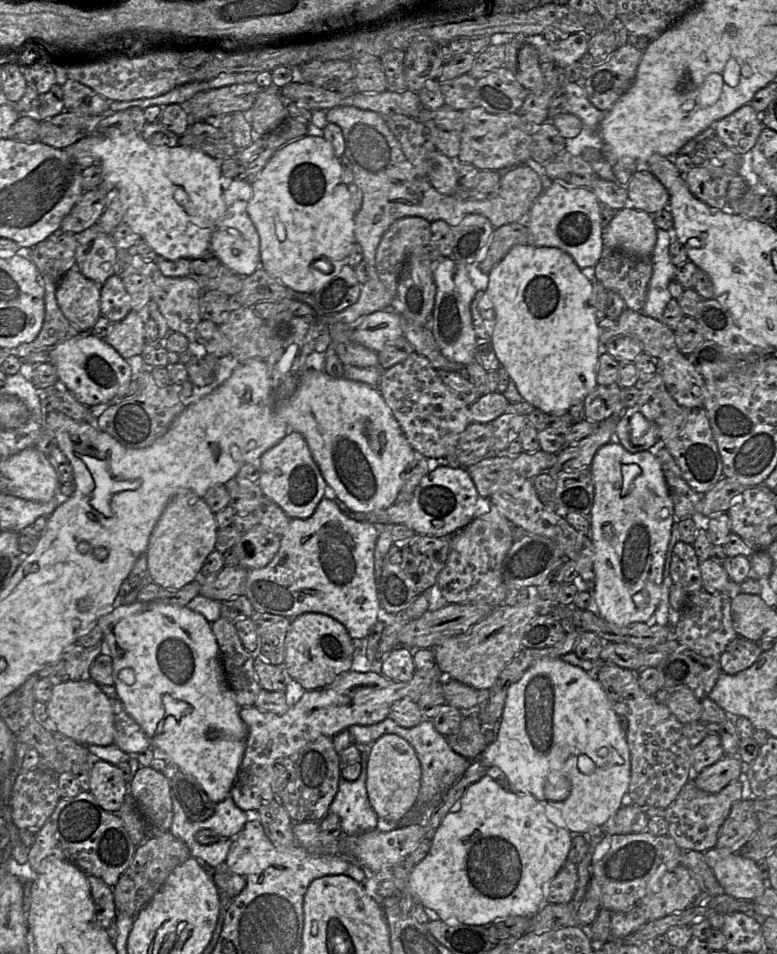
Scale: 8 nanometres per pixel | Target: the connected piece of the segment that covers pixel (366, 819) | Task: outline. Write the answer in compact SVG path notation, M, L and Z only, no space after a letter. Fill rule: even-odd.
M355 743L361 755L361 772L355 781L340 776L338 791L328 813L339 816L342 834L354 836L376 828L378 815L368 799L366 779L367 761L372 744Z

